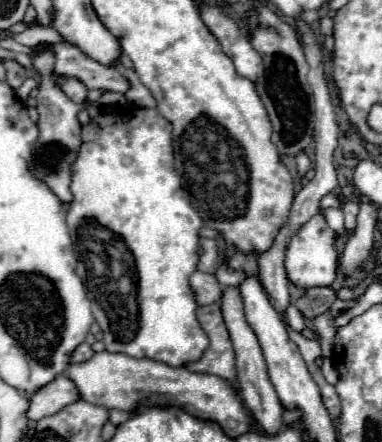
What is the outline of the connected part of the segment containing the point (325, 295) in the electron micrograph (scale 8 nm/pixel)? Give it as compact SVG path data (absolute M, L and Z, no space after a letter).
M308 288L306 294L302 298L298 298L296 308L306 318L316 318L318 314L326 312L334 300L336 300L336 294L332 288Z

